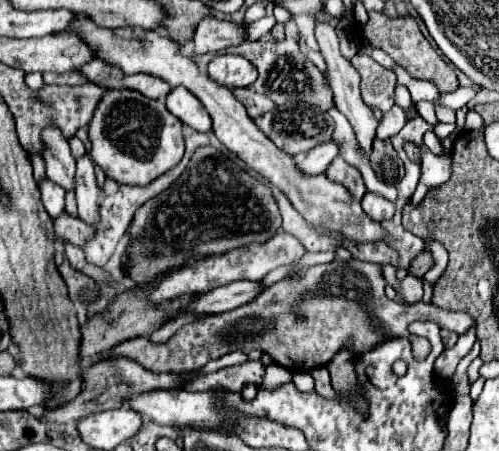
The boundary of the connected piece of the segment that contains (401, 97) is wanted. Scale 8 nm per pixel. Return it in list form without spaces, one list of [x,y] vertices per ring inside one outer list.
[[[397,85],[397,89],[395,89],[395,103],[399,105],[399,107],[403,107],[403,111],[405,109],[413,109],[411,107],[411,95],[409,95],[409,91],[403,87],[403,85]]]

